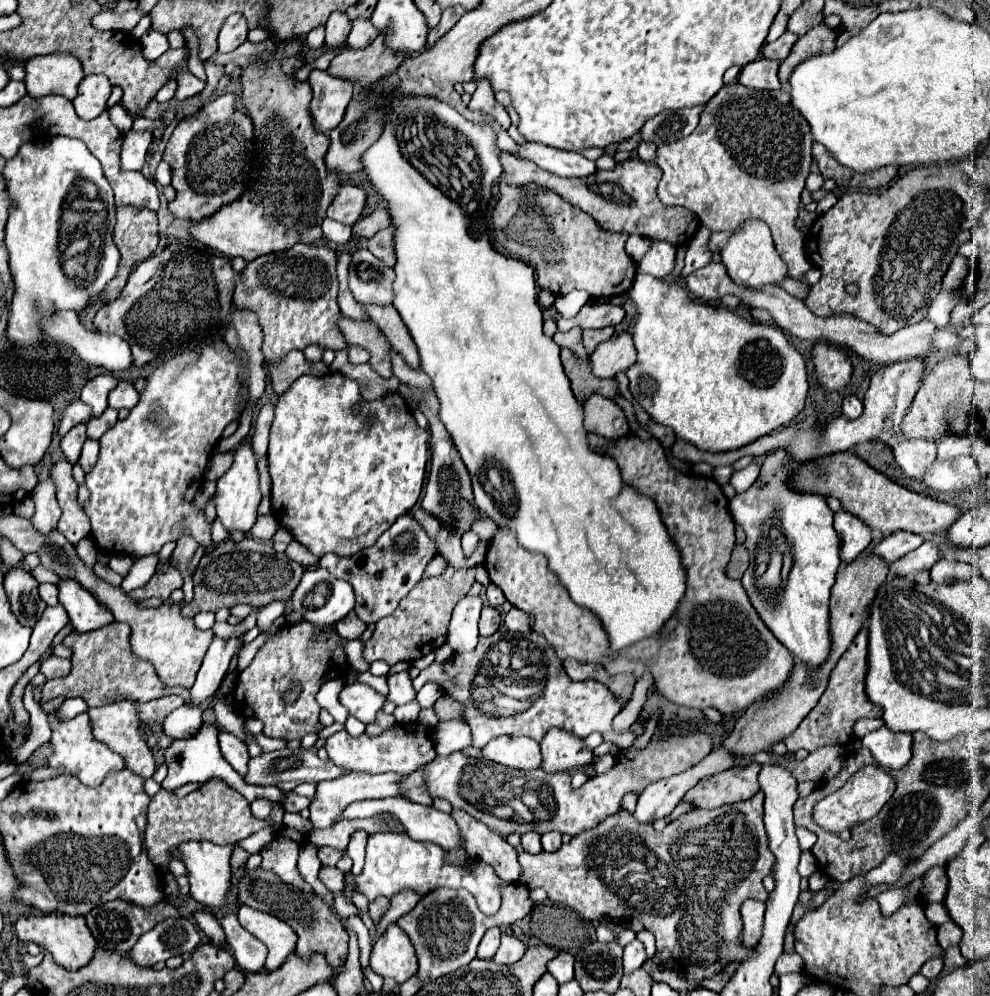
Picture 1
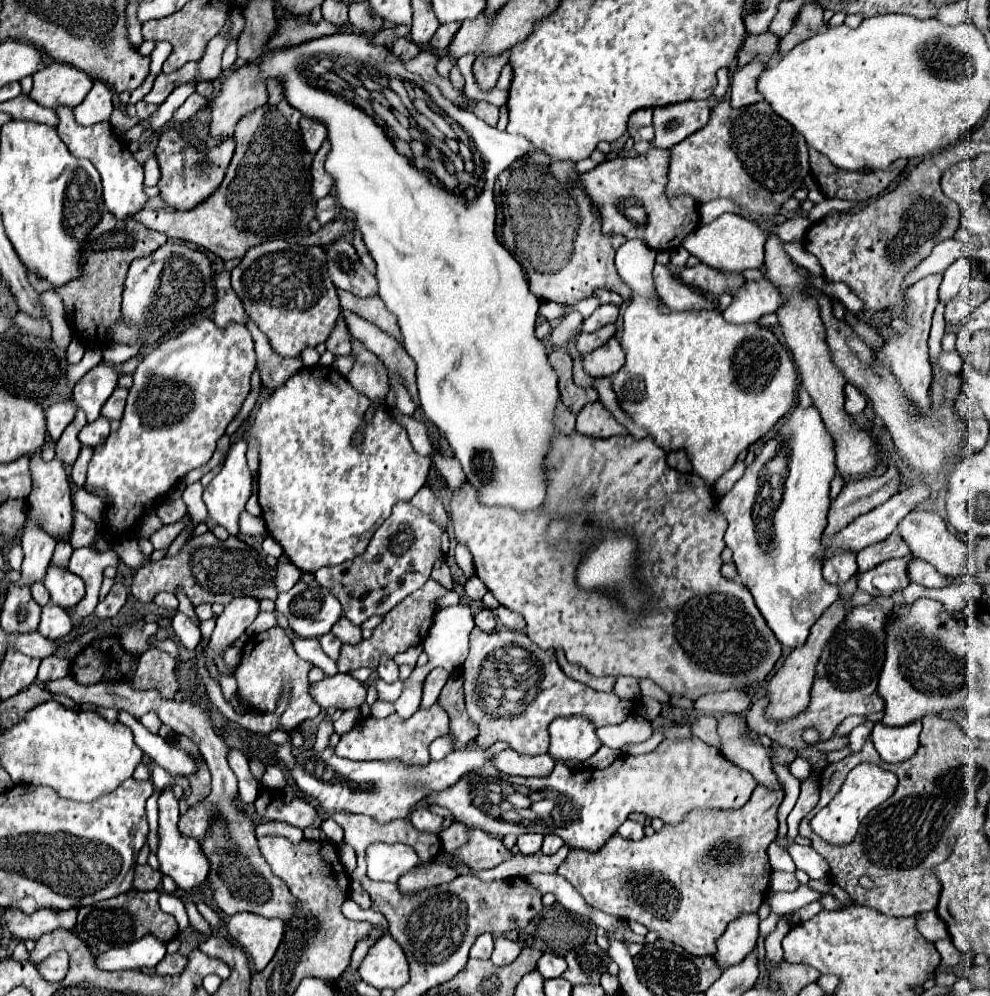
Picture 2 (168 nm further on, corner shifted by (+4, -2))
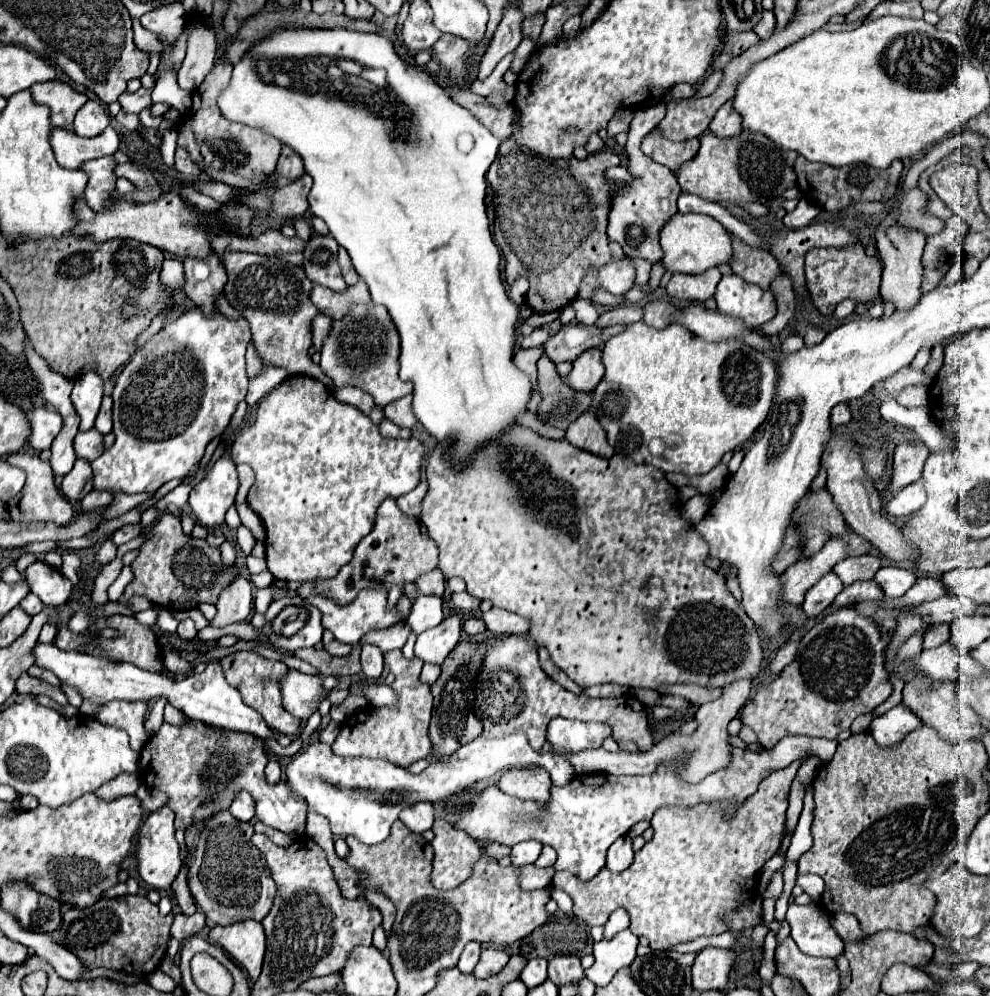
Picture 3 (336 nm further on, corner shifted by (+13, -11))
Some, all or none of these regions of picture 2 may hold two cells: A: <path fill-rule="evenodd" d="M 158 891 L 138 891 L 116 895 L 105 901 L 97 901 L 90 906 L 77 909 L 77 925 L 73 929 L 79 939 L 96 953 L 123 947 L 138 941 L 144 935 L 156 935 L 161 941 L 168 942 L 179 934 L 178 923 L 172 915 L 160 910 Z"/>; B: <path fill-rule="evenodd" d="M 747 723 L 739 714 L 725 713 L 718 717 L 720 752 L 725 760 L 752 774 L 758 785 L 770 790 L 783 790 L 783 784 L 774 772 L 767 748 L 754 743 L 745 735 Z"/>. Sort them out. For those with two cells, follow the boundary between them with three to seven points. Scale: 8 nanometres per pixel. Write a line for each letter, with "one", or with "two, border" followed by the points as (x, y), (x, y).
A: one
B: one

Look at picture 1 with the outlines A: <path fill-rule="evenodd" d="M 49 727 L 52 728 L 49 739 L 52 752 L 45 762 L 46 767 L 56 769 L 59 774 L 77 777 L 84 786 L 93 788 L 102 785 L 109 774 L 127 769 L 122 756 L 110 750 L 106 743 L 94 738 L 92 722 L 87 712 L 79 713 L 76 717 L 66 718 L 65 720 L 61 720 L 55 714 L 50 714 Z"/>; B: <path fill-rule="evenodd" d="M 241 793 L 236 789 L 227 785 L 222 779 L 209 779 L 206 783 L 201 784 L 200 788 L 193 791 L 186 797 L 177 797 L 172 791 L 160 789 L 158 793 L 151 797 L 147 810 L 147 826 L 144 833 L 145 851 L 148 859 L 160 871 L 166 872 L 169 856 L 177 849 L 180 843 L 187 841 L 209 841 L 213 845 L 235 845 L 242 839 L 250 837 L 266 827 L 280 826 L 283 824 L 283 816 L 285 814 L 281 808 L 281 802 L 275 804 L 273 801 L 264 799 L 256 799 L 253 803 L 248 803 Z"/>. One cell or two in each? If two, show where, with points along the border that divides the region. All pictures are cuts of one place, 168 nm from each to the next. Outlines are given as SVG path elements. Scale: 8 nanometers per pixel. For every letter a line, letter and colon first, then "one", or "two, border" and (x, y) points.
A: one
B: two, border (251, 804), (250, 811), (261, 819), (268, 819), (270, 811), (275, 806), (279, 807)

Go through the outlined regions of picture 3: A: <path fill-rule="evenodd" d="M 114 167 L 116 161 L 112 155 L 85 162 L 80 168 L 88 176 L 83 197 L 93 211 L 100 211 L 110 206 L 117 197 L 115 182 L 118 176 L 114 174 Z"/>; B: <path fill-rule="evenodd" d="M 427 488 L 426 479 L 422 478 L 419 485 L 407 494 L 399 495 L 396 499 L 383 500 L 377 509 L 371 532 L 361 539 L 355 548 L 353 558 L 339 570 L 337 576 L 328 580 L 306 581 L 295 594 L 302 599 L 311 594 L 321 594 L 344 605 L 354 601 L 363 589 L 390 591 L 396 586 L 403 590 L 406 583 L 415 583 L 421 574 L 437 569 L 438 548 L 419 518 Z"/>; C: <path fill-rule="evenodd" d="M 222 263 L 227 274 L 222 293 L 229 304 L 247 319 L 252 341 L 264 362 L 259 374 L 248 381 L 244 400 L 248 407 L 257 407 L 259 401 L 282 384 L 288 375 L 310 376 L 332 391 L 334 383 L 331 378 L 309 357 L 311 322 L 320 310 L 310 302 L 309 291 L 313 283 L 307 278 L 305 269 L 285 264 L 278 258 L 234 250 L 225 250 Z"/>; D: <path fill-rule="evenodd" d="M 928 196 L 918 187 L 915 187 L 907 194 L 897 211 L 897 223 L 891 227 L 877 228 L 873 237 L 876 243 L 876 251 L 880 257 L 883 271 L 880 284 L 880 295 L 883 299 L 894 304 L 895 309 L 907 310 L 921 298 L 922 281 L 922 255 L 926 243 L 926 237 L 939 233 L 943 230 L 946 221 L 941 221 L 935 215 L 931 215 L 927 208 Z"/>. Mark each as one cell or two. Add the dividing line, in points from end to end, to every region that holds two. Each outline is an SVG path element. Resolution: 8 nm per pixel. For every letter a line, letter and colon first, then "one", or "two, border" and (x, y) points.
A: one
B: two, border (396, 499), (396, 505), (403, 512), (418, 518)
C: two, border (263, 363), (270, 363), (281, 367), (288, 374)
D: two, border (898, 225), (911, 225), (919, 229), (926, 236)

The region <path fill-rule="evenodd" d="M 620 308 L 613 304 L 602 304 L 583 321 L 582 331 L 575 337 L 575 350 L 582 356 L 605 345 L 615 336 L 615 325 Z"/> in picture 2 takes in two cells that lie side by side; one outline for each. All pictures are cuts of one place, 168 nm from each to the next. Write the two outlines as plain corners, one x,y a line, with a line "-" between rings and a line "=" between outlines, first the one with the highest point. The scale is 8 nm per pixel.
602,304
583,321
582,331
593,332
604,325
614,324
620,315
620,308
613,304
=
604,325
601,329
593,332
581,331
575,337
575,350
582,356
605,345
608,339
615,336
615,325

